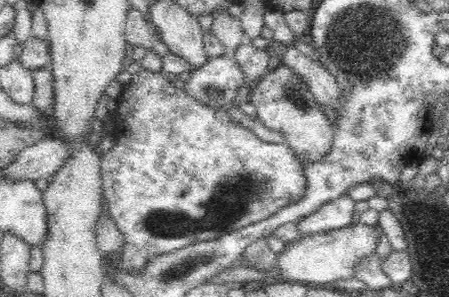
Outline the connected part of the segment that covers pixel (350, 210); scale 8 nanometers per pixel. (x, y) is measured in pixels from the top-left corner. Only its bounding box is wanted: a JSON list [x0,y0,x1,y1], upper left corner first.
[297,194,355,236]

